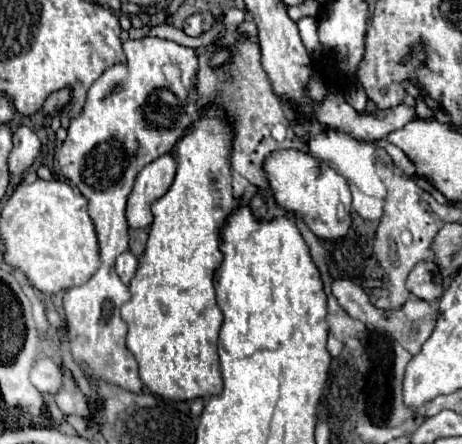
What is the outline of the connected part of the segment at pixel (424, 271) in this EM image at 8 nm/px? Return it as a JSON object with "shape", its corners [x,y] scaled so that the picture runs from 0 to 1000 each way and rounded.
{"shape":[[[909,590],[896,599],[896,608],[883,622],[879,649],[883,658],[892,658],[896,667],[922,676],[922,680],[939,680],[961,662],[961,644],[952,640],[952,631],[944,626],[939,613],[952,613],[944,590]]]}

